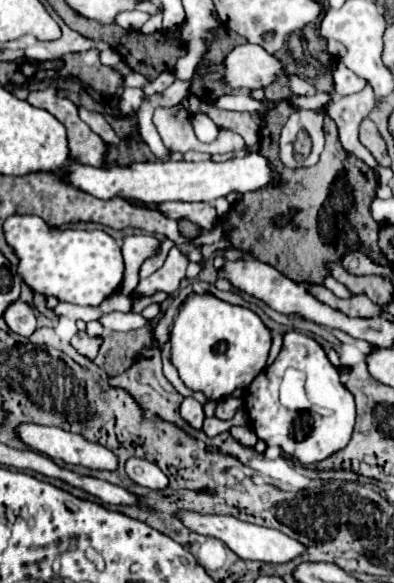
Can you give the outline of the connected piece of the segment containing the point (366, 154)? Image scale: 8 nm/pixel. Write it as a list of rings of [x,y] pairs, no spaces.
[[[366,86],[362,92],[350,96],[340,96],[332,102],[332,106],[328,106],[328,114],[338,124],[342,146],[348,152],[354,152],[370,168],[376,168],[378,162],[374,160],[372,152],[360,142],[358,130],[360,130],[360,122],[368,118],[368,114],[374,112],[376,108],[378,108],[378,98],[376,94],[372,94],[372,86]]]

